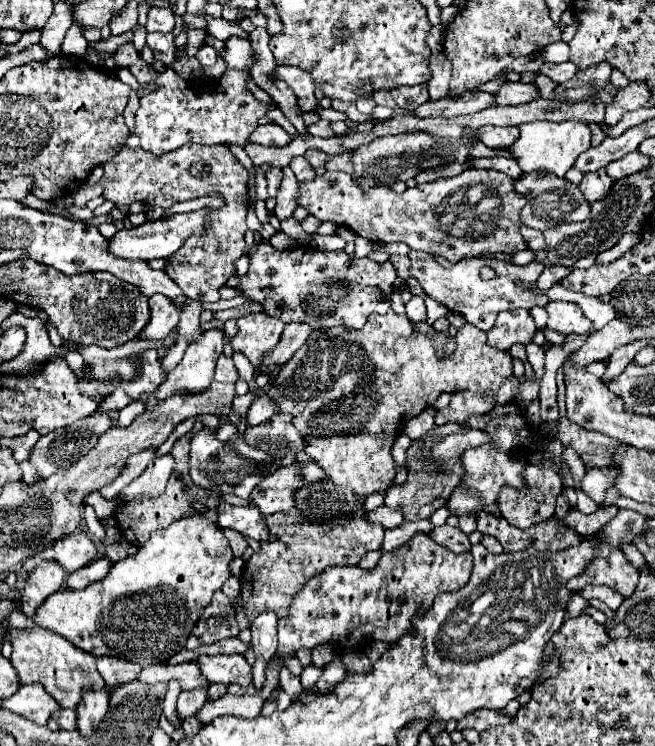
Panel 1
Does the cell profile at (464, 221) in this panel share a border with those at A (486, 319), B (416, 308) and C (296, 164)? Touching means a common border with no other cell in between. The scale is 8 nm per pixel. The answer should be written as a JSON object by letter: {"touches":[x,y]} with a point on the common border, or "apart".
{"A":{"touches":[469,257]},"B":"apart","C":{"touches":[307,180]}}

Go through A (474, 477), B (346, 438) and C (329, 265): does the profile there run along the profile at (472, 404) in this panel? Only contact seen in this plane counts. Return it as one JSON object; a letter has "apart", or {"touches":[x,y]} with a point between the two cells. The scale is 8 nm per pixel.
{"A":{"touches":[476,415]},"B":{"touches":[473,392]},"C":"apart"}

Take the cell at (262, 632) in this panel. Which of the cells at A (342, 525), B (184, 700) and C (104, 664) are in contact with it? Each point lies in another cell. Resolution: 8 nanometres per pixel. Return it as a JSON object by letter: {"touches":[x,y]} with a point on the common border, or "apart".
{"A":{"touches":[265,611]},"B":"apart","C":"apart"}

